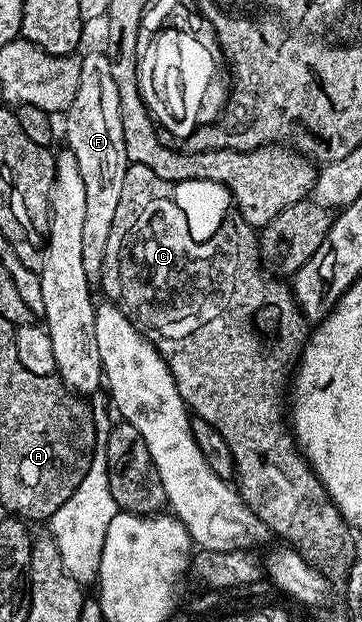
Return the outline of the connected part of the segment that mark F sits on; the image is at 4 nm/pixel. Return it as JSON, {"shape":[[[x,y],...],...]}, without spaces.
{"shape":[[[103,51],[92,52],[81,59],[82,78],[78,94],[66,113],[68,119],[67,151],[78,158],[78,174],[86,186],[86,218],[82,222],[82,266],[89,282],[99,281],[102,258],[118,201],[122,198],[122,182],[128,169],[126,146],[122,142],[122,118],[118,110],[118,86],[110,75],[110,62]]]}

